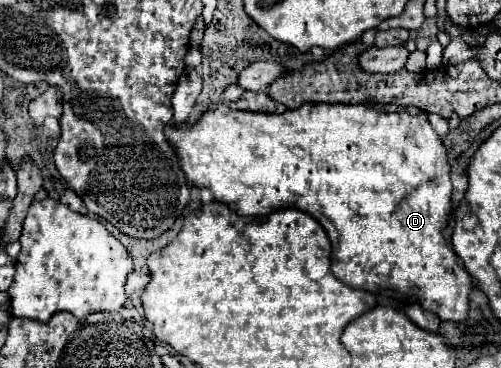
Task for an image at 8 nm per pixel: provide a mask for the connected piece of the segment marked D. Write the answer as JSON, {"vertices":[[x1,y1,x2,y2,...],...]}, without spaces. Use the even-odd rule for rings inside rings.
{"vertices":[[304,104,298,110,286,110,284,114,254,114,254,112,242,112,242,110,230,110,228,106,216,106,214,110,208,110,198,118,198,122,188,128,188,124,180,126,166,126,166,138,176,148,176,154,180,158,180,166,186,174,186,180,190,180,198,188,210,188,214,192,214,198,218,202,224,202,240,216,268,216,274,210,282,208,296,208,306,214,312,214,314,220,322,224,326,230,330,244,332,244,332,274,352,286,366,292,380,292,380,290,394,290,404,292,403,303,419,303,425,310,438,314,440,320,452,320,452,322,464,322,468,320,468,298,474,288,472,276,460,266,458,256,450,248,448,240,444,238,444,228,448,226,450,214,454,210,452,206,452,182,450,182,450,164,446,148,440,140,440,136,430,126,426,114,412,116,406,110,396,112,384,112,370,108,366,104,346,106,346,104]]}

